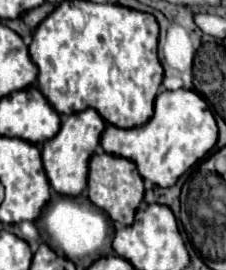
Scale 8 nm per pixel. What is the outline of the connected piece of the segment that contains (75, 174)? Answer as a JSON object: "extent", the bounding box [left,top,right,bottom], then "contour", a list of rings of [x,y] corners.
{"extent":[41,108,105,196],"contour":[[[87,108],[83,112],[75,112],[67,116],[59,128],[59,132],[47,140],[41,148],[41,158],[43,158],[43,168],[47,172],[47,178],[51,186],[63,194],[63,196],[79,196],[83,188],[87,186],[87,172],[89,172],[89,158],[95,152],[101,132],[105,128],[105,120],[93,110]]]}

